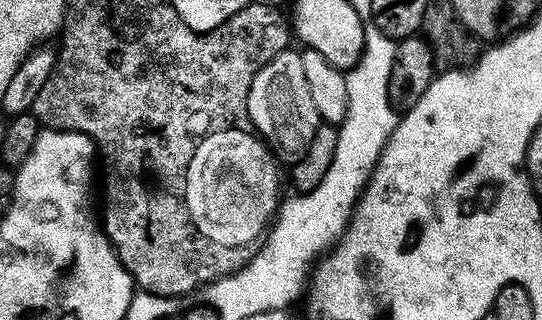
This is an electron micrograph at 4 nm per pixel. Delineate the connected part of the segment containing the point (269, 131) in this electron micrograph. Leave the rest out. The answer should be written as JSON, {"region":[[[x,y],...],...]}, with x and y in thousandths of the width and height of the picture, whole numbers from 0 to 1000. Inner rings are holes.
{"region":[[[530,156],[509,169],[509,181],[502,181],[502,194],[489,200],[472,244],[465,244],[454,341],[469,388],[469,413],[489,441],[522,516],[552,513],[565,491],[590,378],[565,278],[561,194],[548,159]]]}

